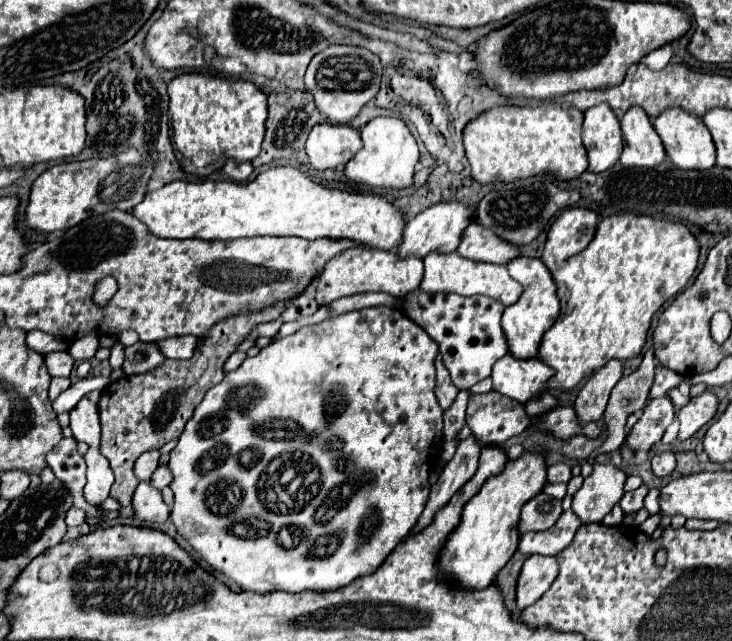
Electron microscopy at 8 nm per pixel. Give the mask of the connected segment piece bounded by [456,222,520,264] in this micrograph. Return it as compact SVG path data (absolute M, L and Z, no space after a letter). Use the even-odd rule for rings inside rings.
M472 222L462 236L462 242L456 250L464 258L472 260L488 260L494 264L508 264L508 260L514 260L520 256L520 248L502 240L496 236L490 228L480 226L478 222ZM478 256L490 256L490 258L478 258Z

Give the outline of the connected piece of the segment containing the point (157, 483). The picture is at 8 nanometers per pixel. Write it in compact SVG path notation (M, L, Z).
M160 466L154 474L152 474L152 486L154 488L166 488L170 482L172 482L172 472L170 472L170 468L168 466Z

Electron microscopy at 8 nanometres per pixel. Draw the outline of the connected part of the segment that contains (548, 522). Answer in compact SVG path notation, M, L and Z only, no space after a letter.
M538 494L528 500L522 508L520 532L542 532L554 526L562 514L562 500L556 500L548 494Z

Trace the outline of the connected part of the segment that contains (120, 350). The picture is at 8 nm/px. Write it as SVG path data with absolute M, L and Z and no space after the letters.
M116 342L116 346L110 350L110 366L112 370L118 370L122 368L122 362L124 362L124 346L120 342Z

